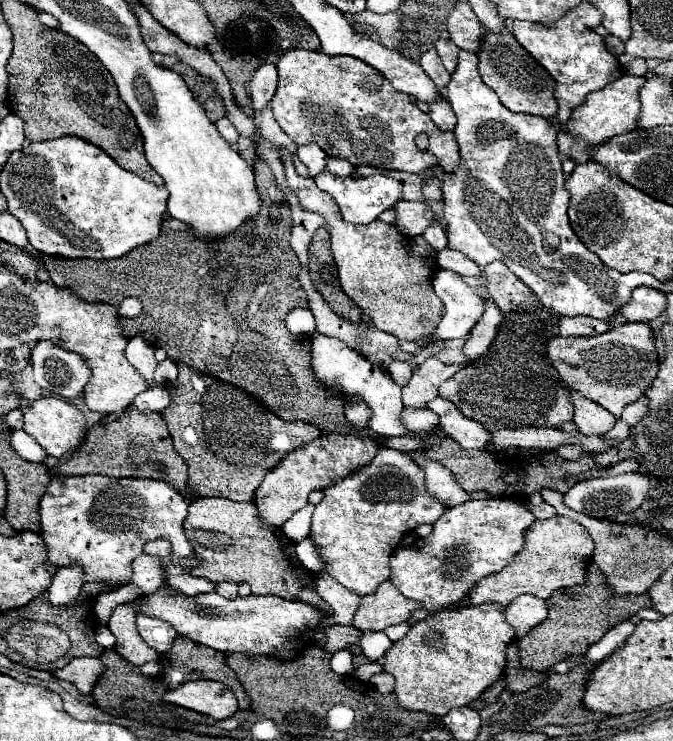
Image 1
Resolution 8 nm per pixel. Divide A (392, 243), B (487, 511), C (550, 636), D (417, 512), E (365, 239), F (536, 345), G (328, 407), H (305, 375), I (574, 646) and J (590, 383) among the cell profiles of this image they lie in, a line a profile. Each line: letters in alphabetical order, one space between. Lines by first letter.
A E
B
C I
D
F
G H
J

